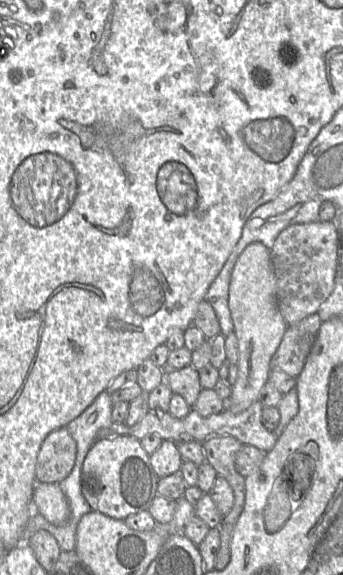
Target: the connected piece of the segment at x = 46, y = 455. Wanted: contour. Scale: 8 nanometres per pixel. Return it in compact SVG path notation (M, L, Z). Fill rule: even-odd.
M66 427L48 434L38 452L36 481L60 483L71 472L76 460L77 445Z

